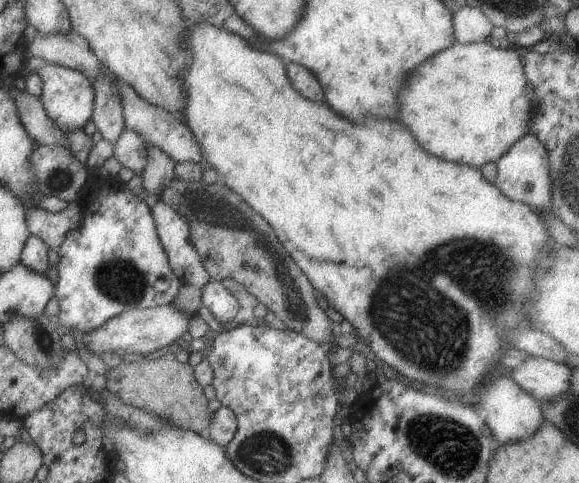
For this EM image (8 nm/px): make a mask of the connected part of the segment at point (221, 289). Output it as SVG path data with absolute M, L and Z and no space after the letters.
M212 280L201 288L201 305L222 325L230 322L240 307L225 282Z

